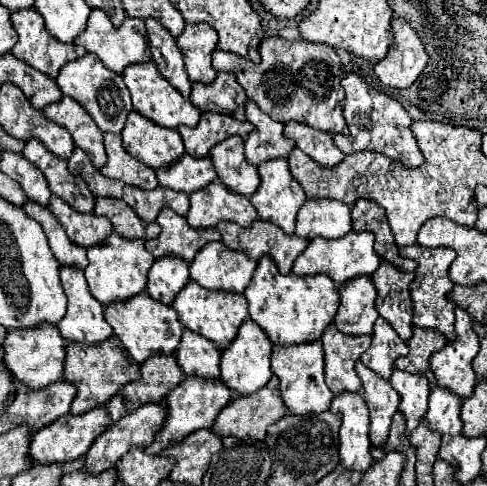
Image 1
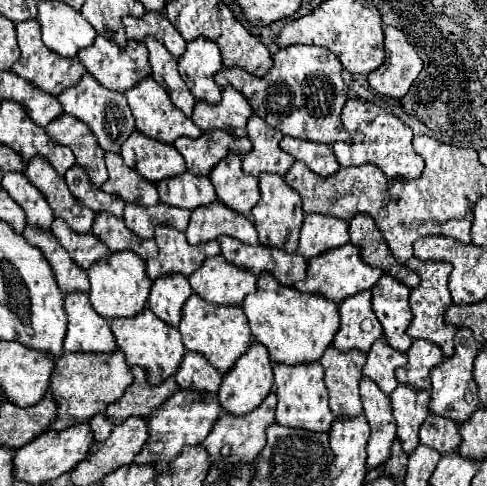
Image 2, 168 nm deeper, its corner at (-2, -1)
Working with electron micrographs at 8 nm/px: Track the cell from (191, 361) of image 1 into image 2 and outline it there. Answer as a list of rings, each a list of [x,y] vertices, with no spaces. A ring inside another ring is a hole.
[[[188,351],[184,355],[174,377],[180,387],[194,391],[210,391],[210,393],[218,393],[222,381],[222,373],[220,371],[216,373],[216,367],[210,365],[210,361],[196,351]]]

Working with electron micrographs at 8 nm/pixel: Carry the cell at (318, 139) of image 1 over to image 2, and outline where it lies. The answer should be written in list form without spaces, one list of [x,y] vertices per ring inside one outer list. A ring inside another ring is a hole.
[[[284,137],[280,141],[280,147],[290,153],[294,159],[302,161],[312,169],[314,173],[326,177],[332,175],[340,169],[340,163],[332,151],[330,145],[316,143],[316,141],[304,141],[304,139],[294,139],[294,137]]]

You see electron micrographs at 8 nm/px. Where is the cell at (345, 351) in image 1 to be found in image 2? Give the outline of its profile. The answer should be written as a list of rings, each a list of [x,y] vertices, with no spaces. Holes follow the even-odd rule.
[[[328,345],[320,359],[326,377],[324,383],[330,393],[330,409],[336,417],[356,417],[362,413],[358,381],[366,363],[366,353],[358,349],[338,351]]]

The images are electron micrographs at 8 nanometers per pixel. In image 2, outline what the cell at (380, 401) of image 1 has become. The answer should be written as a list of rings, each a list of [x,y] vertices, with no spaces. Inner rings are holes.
[[[362,377],[360,395],[364,405],[364,415],[372,429],[368,441],[368,469],[374,469],[388,459],[392,441],[396,437],[396,423],[392,417],[390,395],[380,393],[380,387],[372,379]]]

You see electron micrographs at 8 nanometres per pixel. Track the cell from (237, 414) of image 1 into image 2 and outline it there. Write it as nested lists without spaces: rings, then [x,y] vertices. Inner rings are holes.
[[[272,387],[272,391],[268,393],[268,397],[250,413],[246,415],[232,415],[232,413],[224,413],[222,417],[218,417],[216,425],[212,427],[212,431],[208,433],[208,437],[202,441],[202,447],[208,449],[212,461],[220,459],[220,449],[224,445],[232,447],[232,461],[254,461],[258,457],[258,453],[264,449],[266,445],[266,427],[276,423],[274,413],[276,413],[276,387]]]

